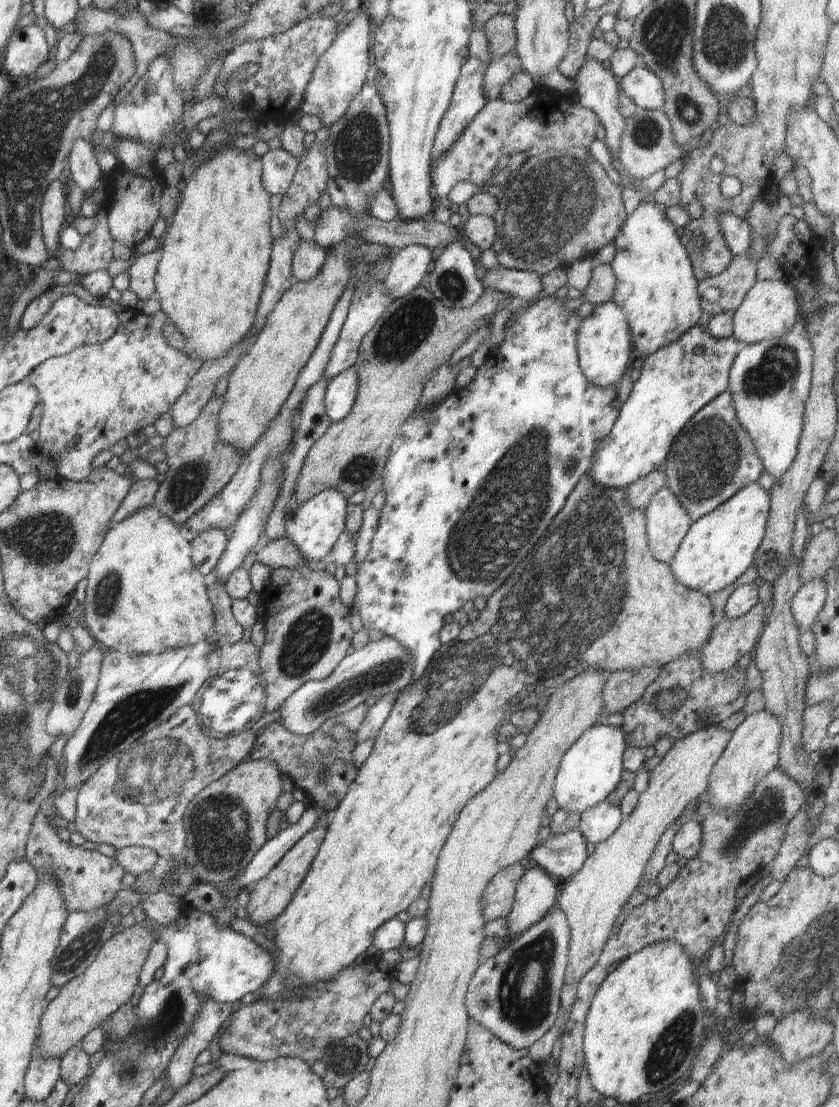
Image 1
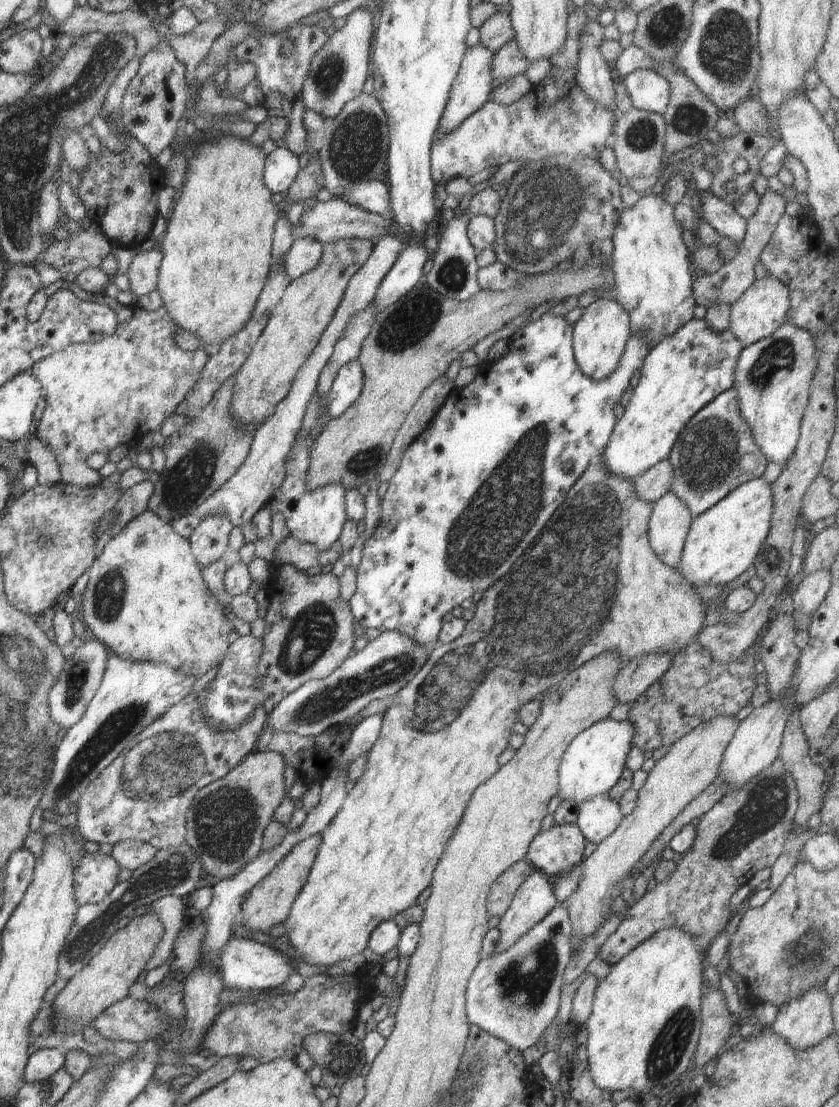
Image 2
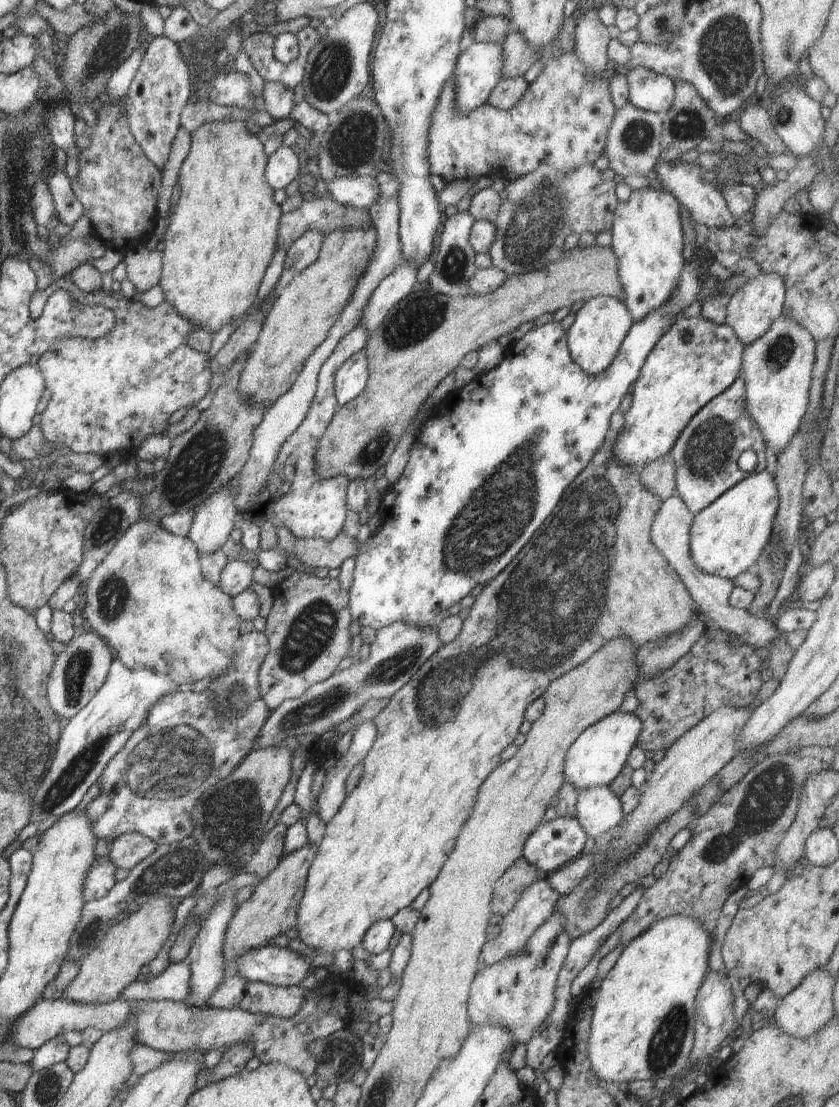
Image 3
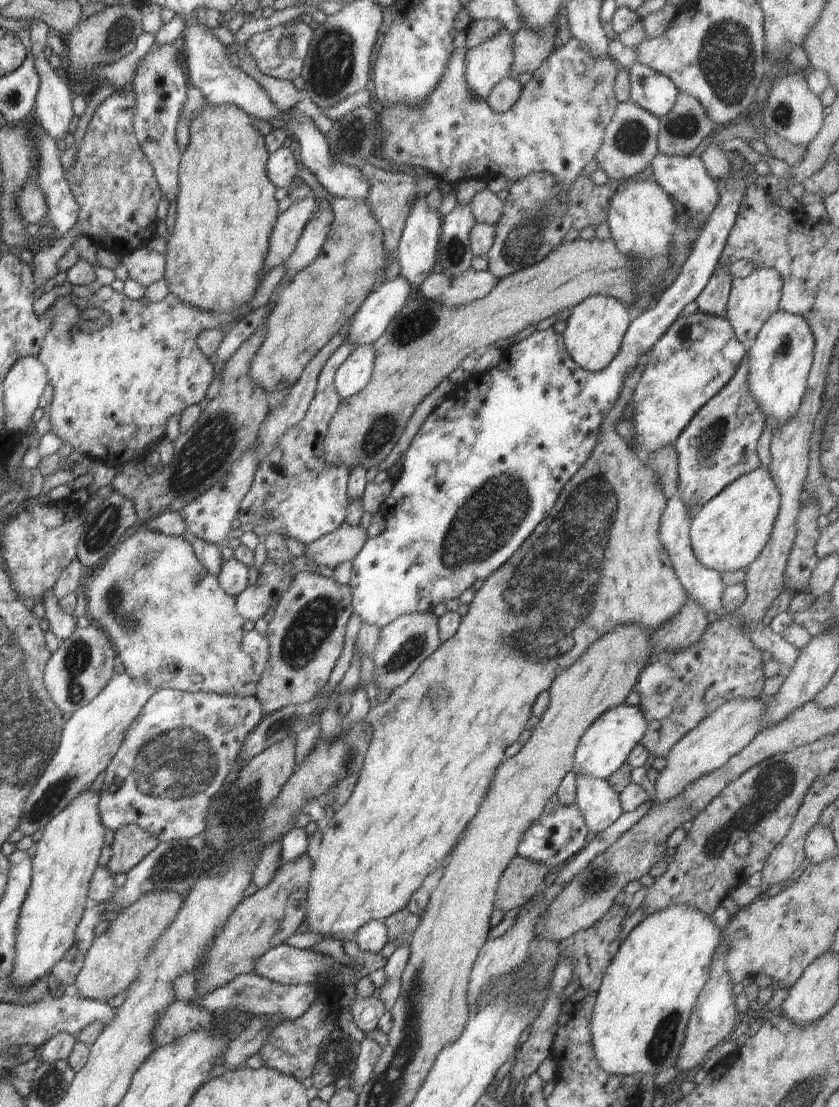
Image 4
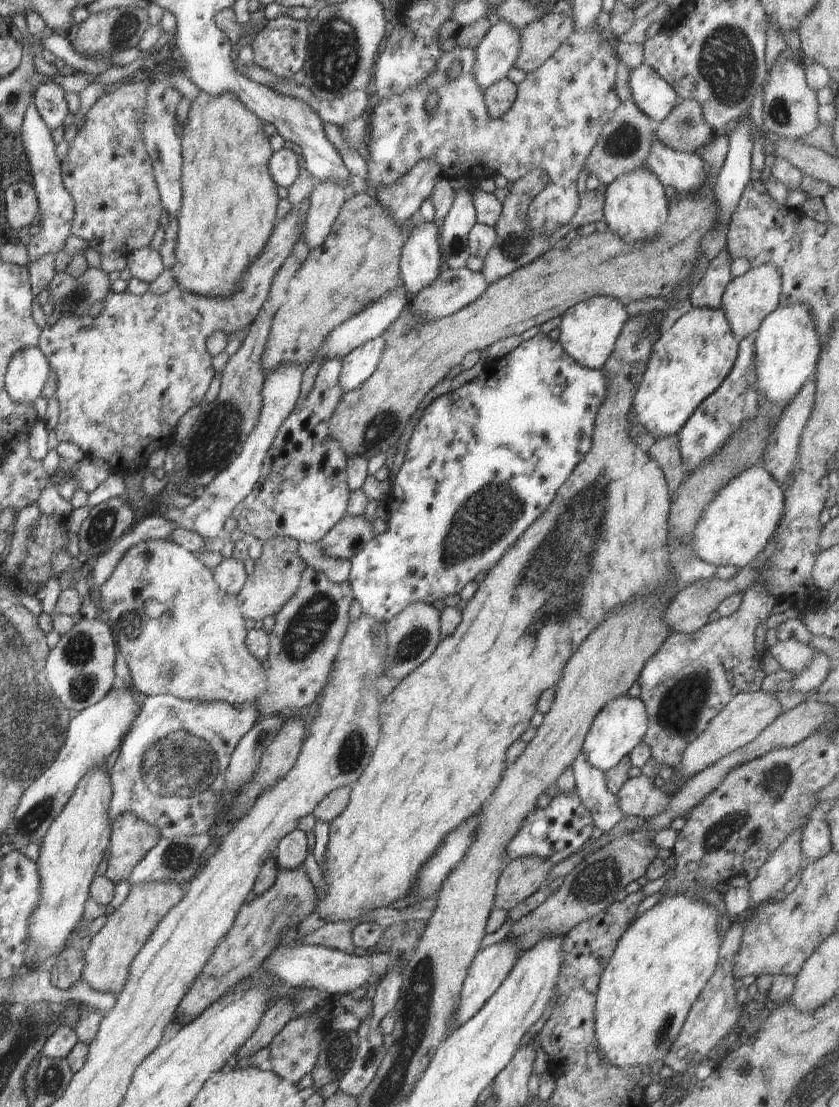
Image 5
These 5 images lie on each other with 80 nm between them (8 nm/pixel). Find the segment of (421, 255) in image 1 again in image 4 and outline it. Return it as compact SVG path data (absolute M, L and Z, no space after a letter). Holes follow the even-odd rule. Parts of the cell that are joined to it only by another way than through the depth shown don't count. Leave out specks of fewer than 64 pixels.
M401 275L382 282L354 314L347 326L344 342L356 347L374 344L396 314L402 311L411 290L412 287Z

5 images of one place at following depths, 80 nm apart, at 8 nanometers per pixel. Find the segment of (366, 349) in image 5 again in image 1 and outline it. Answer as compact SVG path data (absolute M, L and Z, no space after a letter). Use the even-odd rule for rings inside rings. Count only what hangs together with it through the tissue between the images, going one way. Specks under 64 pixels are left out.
M353 367L328 381L324 396L324 410L330 422L340 422L350 413L355 402L358 376Z

